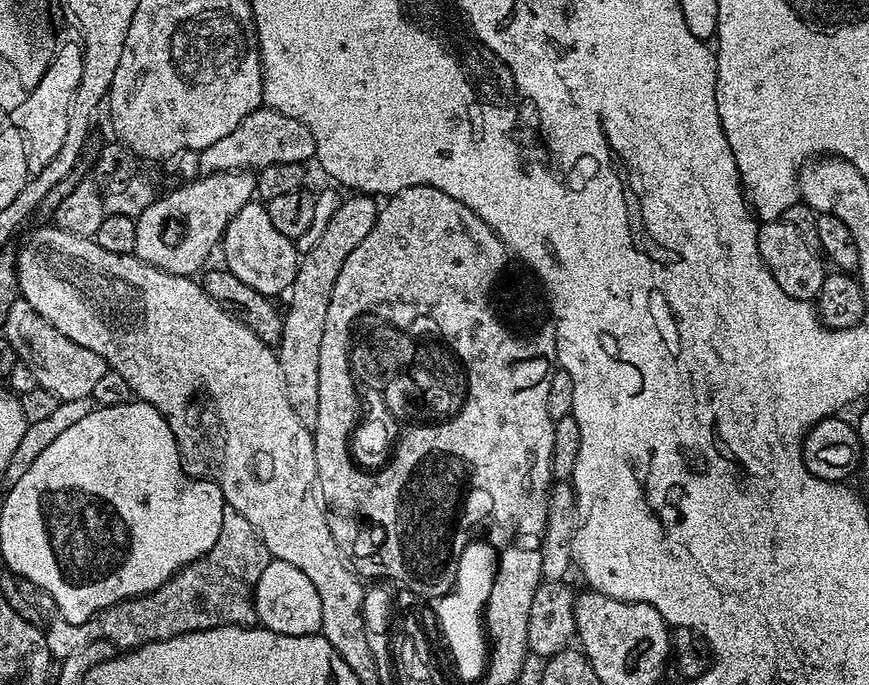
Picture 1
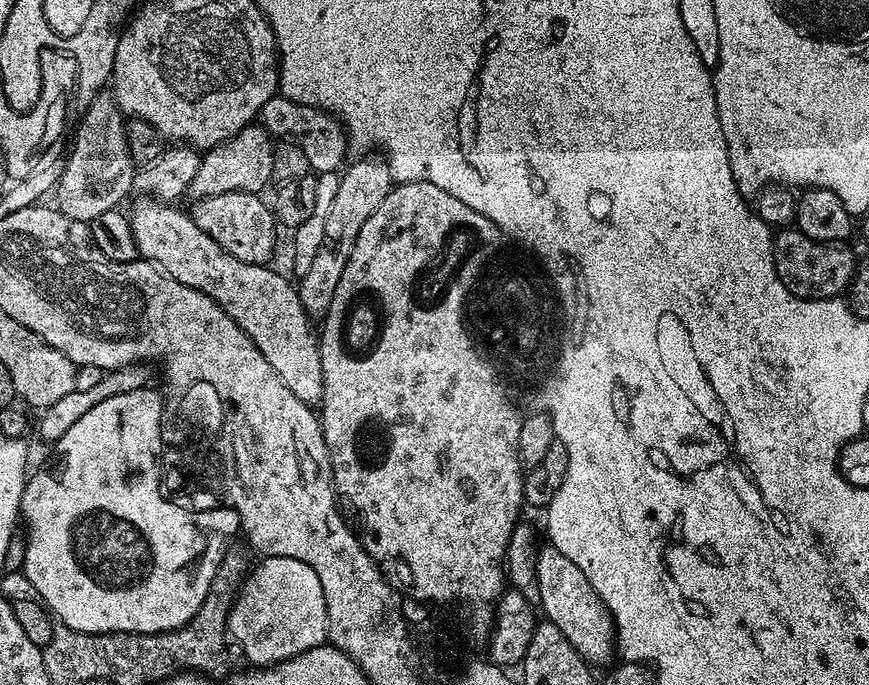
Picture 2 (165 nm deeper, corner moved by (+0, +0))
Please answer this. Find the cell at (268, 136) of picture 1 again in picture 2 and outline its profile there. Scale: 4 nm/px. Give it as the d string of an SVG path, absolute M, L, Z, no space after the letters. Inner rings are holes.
M277 94L270 98L270 102L266 102L266 106L262 106L258 124L259 127L268 131L269 136L292 140L298 146L302 146L308 159L309 169L313 173L340 172L349 159L350 136L345 125L341 124L335 116L323 112L321 108L299 104L290 98Z

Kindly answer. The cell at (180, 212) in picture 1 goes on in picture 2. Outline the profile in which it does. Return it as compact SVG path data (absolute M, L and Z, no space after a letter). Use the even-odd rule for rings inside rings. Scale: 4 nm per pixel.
M259 126L243 128L234 138L218 146L207 149L200 157L198 174L194 174L190 192L193 197L213 196L227 192L263 193L263 188L270 184L274 170L273 137Z

